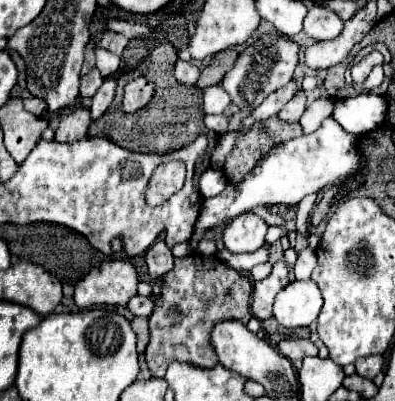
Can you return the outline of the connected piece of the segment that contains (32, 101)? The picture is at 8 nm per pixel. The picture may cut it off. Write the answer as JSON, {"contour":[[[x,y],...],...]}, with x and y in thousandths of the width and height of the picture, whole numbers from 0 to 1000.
{"contour":[[[71,242],[71,247],[61,247],[61,272],[91,292],[106,292],[116,282],[116,257],[96,242]]]}

